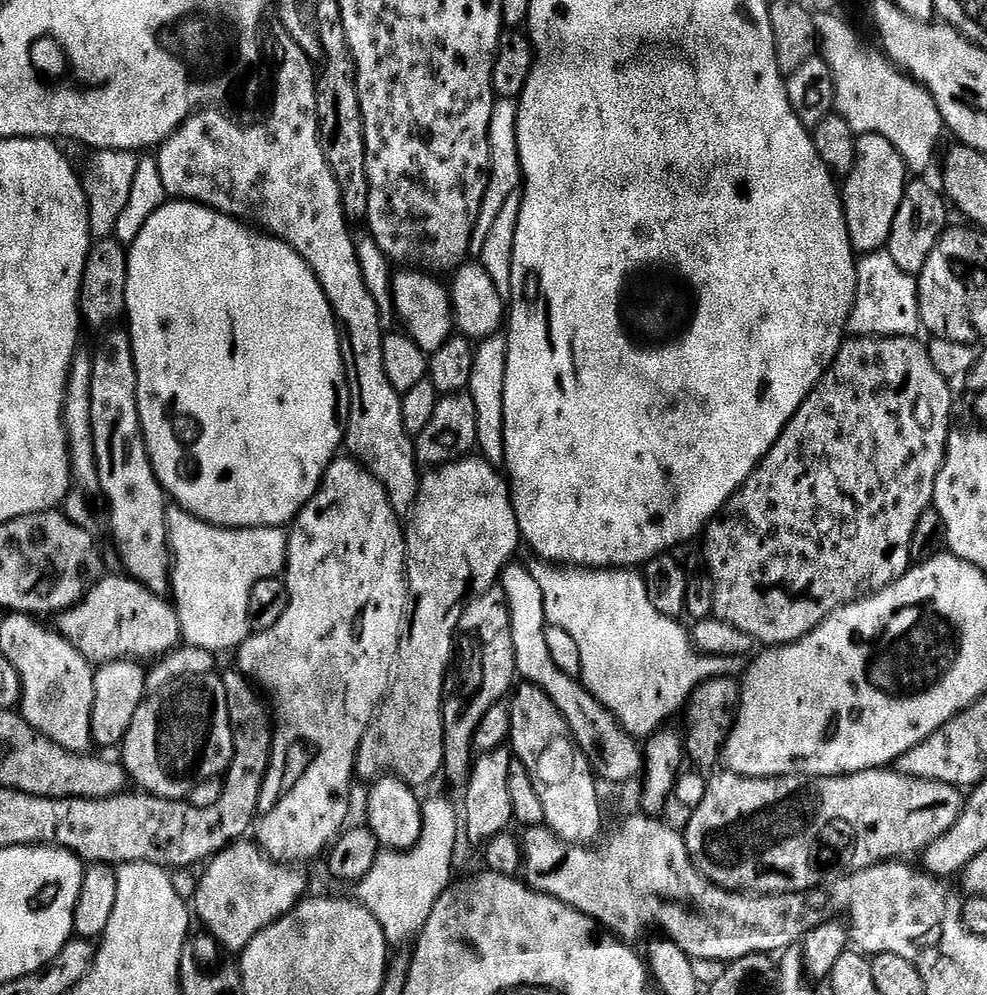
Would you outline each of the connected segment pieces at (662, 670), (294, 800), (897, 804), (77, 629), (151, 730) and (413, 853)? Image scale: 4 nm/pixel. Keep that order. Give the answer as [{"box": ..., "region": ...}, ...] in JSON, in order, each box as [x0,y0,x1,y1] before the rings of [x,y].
[{"box":[530,558,746,738],"region":[[[539,558],[533,559],[530,567],[534,574],[534,582],[538,582],[538,586],[542,586],[542,602],[544,603],[544,613],[548,619],[549,625],[553,628],[561,628],[566,630],[566,634],[570,634],[570,638],[574,638],[574,642],[578,642],[578,650],[582,653],[582,670],[580,676],[585,688],[589,688],[593,696],[616,717],[617,724],[628,733],[632,738],[647,738],[660,728],[665,727],[666,722],[676,711],[683,709],[688,703],[688,699],[692,696],[692,691],[702,682],[713,680],[719,676],[739,677],[745,671],[746,660],[743,656],[735,656],[734,658],[726,658],[725,656],[705,656],[696,651],[696,647],[692,645],[692,637],[687,627],[680,625],[679,619],[667,616],[666,614],[658,614],[658,610],[654,610],[654,606],[650,606],[650,598],[646,594],[646,586],[644,585],[643,575],[639,571],[631,568],[578,568],[575,566],[561,566]]]},{"box":[235,458,410,862],"region":[[[351,458],[333,460],[332,465],[324,471],[324,480],[320,483],[319,492],[315,492],[310,502],[292,521],[288,532],[286,583],[288,585],[286,614],[282,614],[282,618],[278,618],[278,622],[274,622],[270,630],[252,632],[249,635],[235,653],[235,656],[237,655],[235,667],[242,675],[248,677],[257,689],[262,690],[263,695],[270,701],[270,711],[274,717],[272,761],[268,767],[266,782],[262,786],[260,814],[254,825],[254,839],[272,860],[304,862],[300,860],[312,860],[315,856],[323,857],[332,841],[349,823],[348,807],[352,804],[352,780],[354,781],[356,776],[356,751],[362,742],[365,730],[372,724],[384,697],[388,694],[388,686],[392,682],[392,669],[396,667],[396,655],[400,649],[400,637],[406,628],[406,609],[410,604],[404,528],[401,517],[397,516],[390,506],[388,495],[384,487],[380,485],[380,481],[375,480],[357,460]]]},{"box":[682,768,965,896],"region":[[[871,768],[865,772],[855,772],[853,776],[740,776],[737,772],[720,770],[716,777],[704,788],[704,797],[696,804],[692,817],[688,820],[688,829],[683,829],[682,835],[688,852],[692,856],[692,863],[710,882],[714,882],[720,888],[726,888],[729,892],[743,892],[757,896],[780,896],[783,892],[808,892],[812,888],[827,885],[842,876],[850,876],[854,872],[861,872],[863,868],[869,868],[872,864],[896,862],[901,858],[912,858],[915,854],[923,853],[958,818],[964,809],[965,793],[953,784],[946,782],[934,782],[926,778],[910,778],[906,774],[888,768]]]},{"box":[55,574,182,666],"region":[[[127,574],[108,575],[101,575],[100,579],[93,584],[92,589],[77,604],[65,608],[55,617],[55,631],[59,632],[62,638],[66,638],[66,642],[70,642],[70,646],[74,646],[74,650],[78,650],[82,658],[86,658],[93,666],[109,664],[115,660],[155,662],[161,656],[166,656],[169,652],[181,647],[182,637],[178,614],[175,607],[161,593],[150,591]]]},{"box":[122,674,234,800],"region":[[[216,674],[192,676],[189,680],[176,680],[162,690],[151,693],[138,706],[138,714],[134,714],[134,722],[130,722],[122,751],[124,771],[128,773],[131,783],[149,796],[183,800],[198,782],[206,782],[215,776],[223,777],[234,754],[234,738],[230,730],[230,714],[226,710],[226,686],[223,679]]]},{"box":[354,796,462,946],"region":[[[432,796],[429,800],[423,801],[424,829],[420,840],[408,852],[390,852],[381,850],[374,862],[374,870],[362,878],[360,884],[355,885],[354,896],[374,918],[378,918],[378,926],[386,934],[389,945],[396,946],[399,940],[411,941],[419,936],[426,922],[430,918],[430,910],[434,910],[434,902],[438,902],[440,895],[453,883],[452,859],[456,856],[456,835],[459,837],[462,832],[462,820],[458,815],[458,808],[451,804],[444,796]]]}]

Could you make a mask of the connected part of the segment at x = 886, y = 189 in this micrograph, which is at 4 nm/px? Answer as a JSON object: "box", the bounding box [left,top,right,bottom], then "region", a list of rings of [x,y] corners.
{"box":[842,134,910,254],"region":[[[866,134],[856,141],[856,161],[842,180],[842,199],[846,230],[850,234],[852,251],[857,254],[887,249],[894,214],[902,206],[902,194],[910,183],[910,173],[902,155],[878,134]]]}

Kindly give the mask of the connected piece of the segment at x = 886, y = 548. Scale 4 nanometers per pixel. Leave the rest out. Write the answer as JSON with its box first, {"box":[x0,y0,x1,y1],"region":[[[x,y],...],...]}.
{"box":[702,336,954,646],"region":[[[852,336],[845,339],[834,358],[834,362],[824,371],[824,377],[816,383],[815,390],[804,399],[802,406],[792,415],[790,422],[774,442],[774,446],[761,458],[760,463],[756,465],[756,469],[750,474],[750,478],[746,478],[746,482],[728,499],[727,504],[720,509],[720,515],[715,520],[711,520],[708,523],[708,527],[704,529],[702,541],[704,540],[705,562],[703,561],[703,563],[714,578],[714,610],[712,615],[717,616],[722,622],[730,622],[730,626],[738,626],[738,630],[742,630],[742,634],[750,634],[750,638],[757,645],[779,646],[782,644],[793,644],[796,640],[801,640],[806,634],[810,634],[810,630],[817,628],[834,610],[838,610],[847,604],[853,604],[855,600],[876,592],[879,588],[890,586],[895,580],[902,578],[908,573],[908,569],[913,563],[913,558],[910,554],[910,538],[914,534],[914,526],[918,523],[918,518],[922,518],[922,514],[927,508],[933,507],[934,482],[938,478],[940,467],[944,465],[948,434],[954,427],[954,421],[952,421],[953,385],[946,378],[942,378],[942,374],[938,374],[938,370],[934,370],[934,362],[930,362],[930,354],[927,347],[923,343],[919,344],[918,341],[919,339],[910,336]]]}

